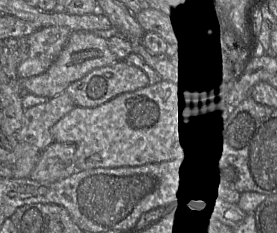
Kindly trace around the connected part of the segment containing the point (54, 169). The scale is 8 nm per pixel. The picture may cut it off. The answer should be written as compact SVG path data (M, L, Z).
M55 141L41 151L39 160L29 178L54 182L69 177L77 171L76 145Z

